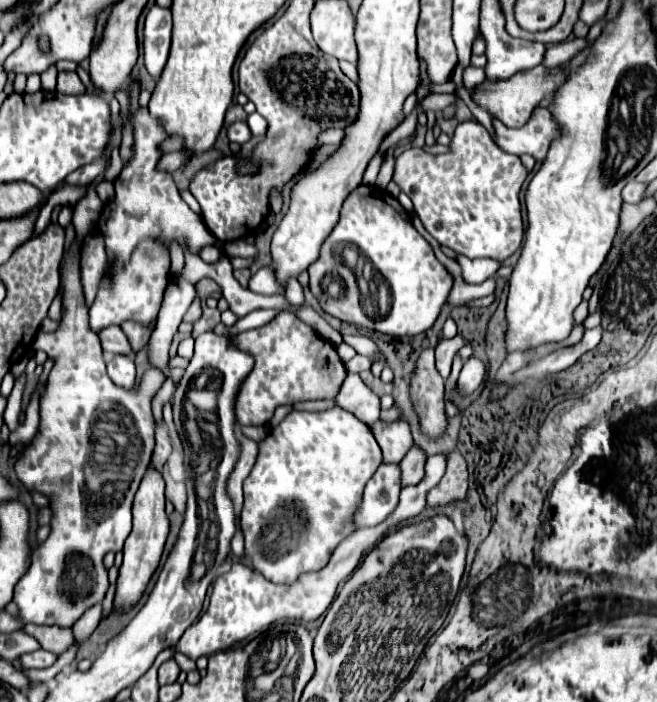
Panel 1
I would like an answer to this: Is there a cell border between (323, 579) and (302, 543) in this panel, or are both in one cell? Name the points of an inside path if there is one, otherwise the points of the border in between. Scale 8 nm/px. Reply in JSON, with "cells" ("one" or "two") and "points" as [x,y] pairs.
{"cells":"two","points":[[280,583],[291,584],[297,580],[297,577],[301,577],[304,572],[318,571],[325,568],[334,550],[346,539]]}

